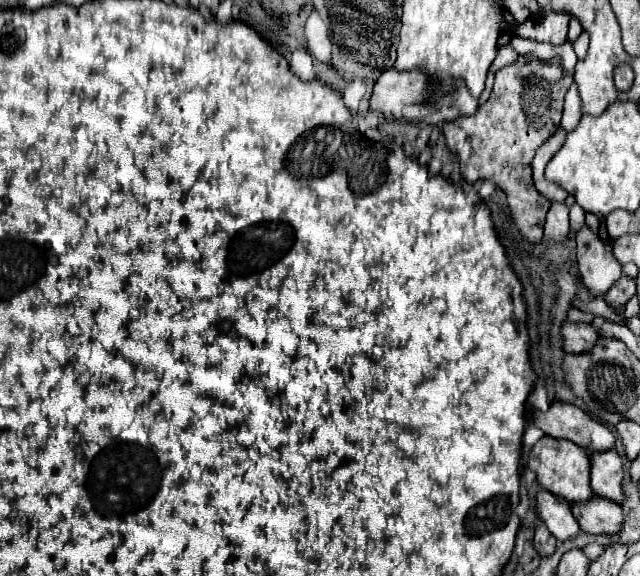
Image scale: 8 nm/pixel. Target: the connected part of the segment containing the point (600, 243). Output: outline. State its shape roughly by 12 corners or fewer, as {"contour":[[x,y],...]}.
{"contour":[[584,226],[576,236],[582,282],[602,296],[622,276],[604,242]]}

